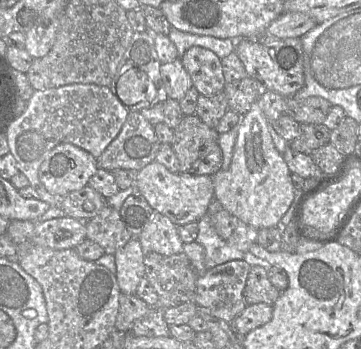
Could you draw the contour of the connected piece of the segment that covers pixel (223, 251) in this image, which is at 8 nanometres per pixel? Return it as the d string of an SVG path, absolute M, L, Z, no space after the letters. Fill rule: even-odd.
M208 213L198 221L198 230L196 241L205 250L205 267L207 270L232 260L244 260L250 266L266 268L271 266L251 252L243 252L223 240L211 225Z

